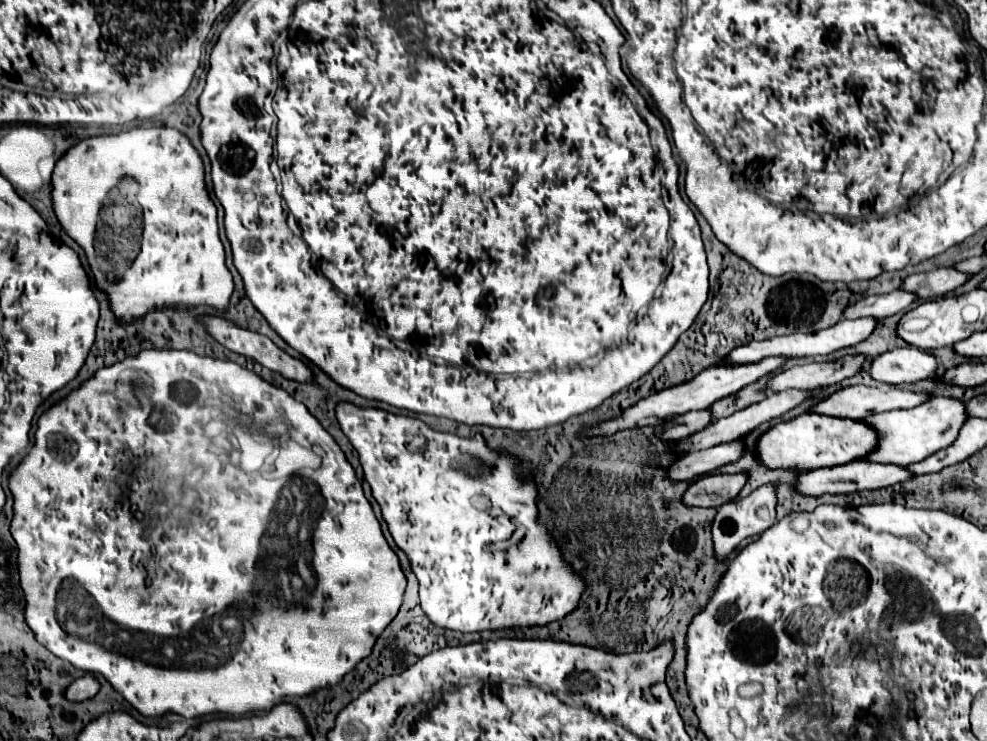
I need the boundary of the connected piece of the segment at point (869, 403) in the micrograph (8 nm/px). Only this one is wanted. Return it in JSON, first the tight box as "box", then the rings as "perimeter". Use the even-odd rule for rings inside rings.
{"box":[809,386,927,420],"perimeter":[[[845,386],[827,398],[819,400],[809,412],[835,416],[835,418],[851,418],[861,420],[871,412],[887,412],[893,408],[913,408],[915,404],[923,404],[927,394],[915,394],[911,390],[899,388],[869,388],[869,386]]]}

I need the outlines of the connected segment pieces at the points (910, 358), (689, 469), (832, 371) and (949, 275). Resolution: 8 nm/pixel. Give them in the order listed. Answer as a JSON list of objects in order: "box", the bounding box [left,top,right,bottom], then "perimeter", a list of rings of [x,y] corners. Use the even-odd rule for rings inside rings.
[{"box":[869,348,937,384],"perimeter":[[[897,348],[877,356],[869,364],[871,378],[885,384],[919,382],[935,376],[937,360],[919,348]]]},{"box":[667,440,745,482],"perimeter":[[[733,440],[731,444],[719,444],[715,448],[707,448],[703,452],[693,452],[683,456],[681,460],[673,462],[667,470],[667,476],[675,482],[683,482],[683,480],[693,480],[695,476],[707,474],[727,462],[739,460],[743,456],[745,448],[741,440]]]},{"box":[765,356,867,394],"perimeter":[[[845,356],[835,362],[793,366],[781,374],[775,374],[765,388],[765,394],[777,394],[783,390],[817,390],[837,384],[861,370],[867,362],[865,356]]]},{"box":[903,268,971,300],"perimeter":[[[937,268],[931,272],[921,272],[921,274],[911,274],[903,280],[903,290],[905,292],[913,292],[919,300],[927,300],[927,298],[937,298],[937,296],[945,296],[951,290],[959,288],[961,284],[965,284],[971,276],[957,272],[955,268]]]}]

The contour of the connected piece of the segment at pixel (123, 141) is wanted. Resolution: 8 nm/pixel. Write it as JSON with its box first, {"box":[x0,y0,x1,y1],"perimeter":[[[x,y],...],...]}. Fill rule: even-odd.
{"box":[51,126,233,326],"perimeter":[[[151,126],[151,128],[131,128],[127,132],[119,132],[119,134],[101,134],[101,136],[91,136],[91,138],[85,138],[81,142],[77,142],[75,146],[71,146],[55,164],[55,170],[53,170],[53,176],[51,176],[51,202],[53,202],[53,212],[61,224],[61,228],[67,232],[67,236],[71,236],[87,254],[87,262],[89,262],[89,268],[95,276],[95,286],[99,290],[103,290],[109,298],[109,304],[111,304],[111,312],[115,316],[115,320],[119,320],[121,326],[129,326],[133,322],[139,322],[143,320],[143,316],[151,314],[151,312],[157,312],[157,310],[177,310],[177,308],[185,308],[185,310],[191,310],[191,308],[199,308],[199,306],[211,306],[215,308],[217,312],[225,312],[227,306],[229,306],[229,300],[231,300],[231,292],[233,292],[233,276],[231,272],[227,270],[225,266],[225,250],[223,250],[223,244],[219,240],[219,232],[217,232],[217,208],[213,204],[213,200],[209,198],[209,192],[207,192],[207,186],[205,186],[205,166],[203,166],[203,160],[199,156],[199,152],[193,148],[193,144],[189,142],[189,138],[179,132],[177,128],[169,128],[169,126]],[[121,180],[133,180],[139,184],[139,190],[137,190],[137,202],[143,210],[143,234],[141,234],[141,252],[137,254],[137,258],[131,262],[131,266],[125,270],[121,282],[115,280],[115,270],[109,272],[109,276],[105,276],[95,260],[95,250],[93,250],[93,242],[95,242],[95,226],[99,222],[99,210],[101,210],[101,204],[103,200],[107,198],[107,194],[121,182]]]}

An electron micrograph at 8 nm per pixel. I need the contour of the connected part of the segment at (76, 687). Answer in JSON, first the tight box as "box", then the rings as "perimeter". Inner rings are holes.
{"box":[67,674,101,700],"perimeter":[[[91,674],[83,676],[83,678],[77,678],[69,688],[67,688],[67,700],[77,700],[77,698],[89,698],[89,696],[95,696],[99,692],[101,684],[97,678],[93,678]]]}

